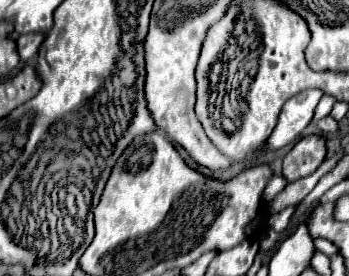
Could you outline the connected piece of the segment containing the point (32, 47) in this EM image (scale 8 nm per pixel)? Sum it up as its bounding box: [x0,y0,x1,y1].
[16,33,44,61]

